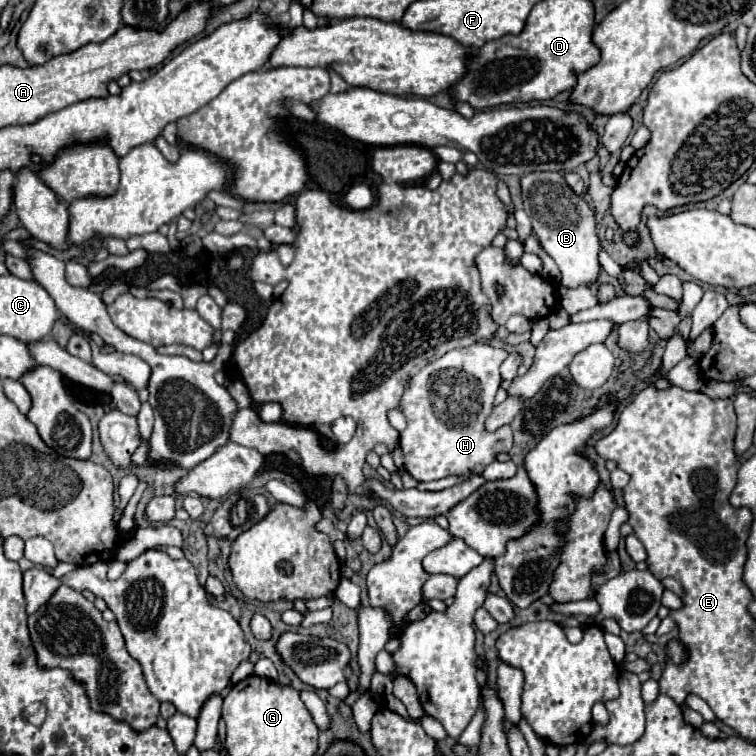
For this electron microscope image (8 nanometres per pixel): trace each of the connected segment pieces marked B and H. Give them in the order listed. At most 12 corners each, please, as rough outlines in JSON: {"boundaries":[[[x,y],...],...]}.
{"boundaries":[[[560,172],[520,176],[562,286],[598,280],[596,220]],[[476,342],[408,380],[406,472],[482,474],[512,448],[484,420],[506,350]]]}

